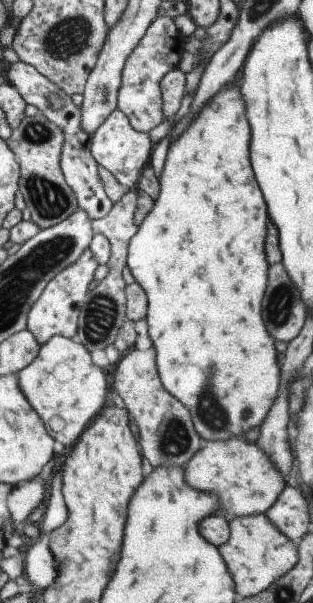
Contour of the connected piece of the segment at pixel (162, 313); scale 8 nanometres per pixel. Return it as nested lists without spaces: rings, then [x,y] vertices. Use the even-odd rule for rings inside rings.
[[[239,79],[223,88],[214,98],[206,102],[206,106],[198,112],[198,116],[188,124],[188,128],[170,144],[168,156],[162,170],[160,182],[160,196],[156,198],[156,204],[139,225],[138,232],[134,234],[128,246],[127,266],[130,268],[135,282],[144,290],[147,297],[148,337],[156,352],[157,370],[162,385],[177,400],[180,400],[188,410],[192,418],[194,429],[203,442],[208,440],[230,440],[230,438],[244,437],[244,434],[257,426],[261,426],[274,404],[278,392],[280,392],[280,378],[282,374],[278,366],[278,352],[274,348],[274,340],[264,328],[262,322],[262,298],[268,286],[266,280],[266,250],[264,250],[264,238],[266,238],[266,224],[268,224],[268,212],[266,202],[262,198],[262,192],[258,188],[258,182],[254,178],[248,148],[250,148],[250,126],[246,120],[246,104],[242,100],[239,88]]]

